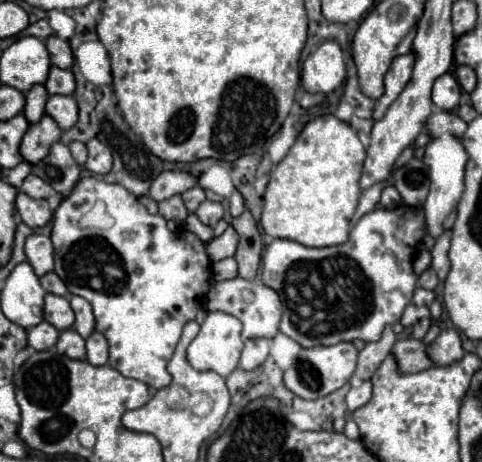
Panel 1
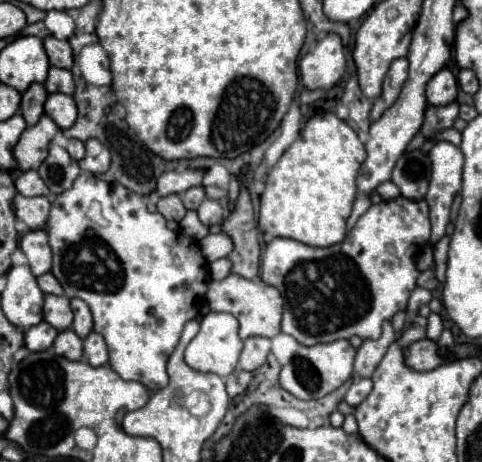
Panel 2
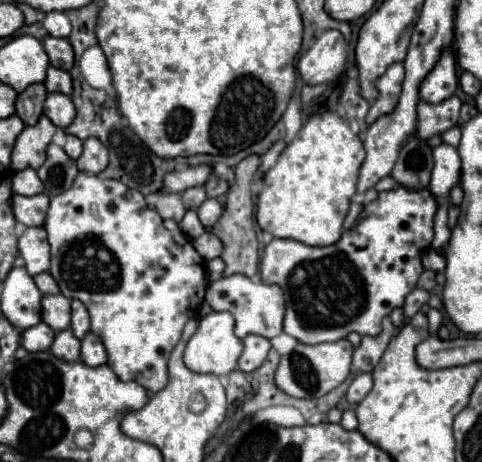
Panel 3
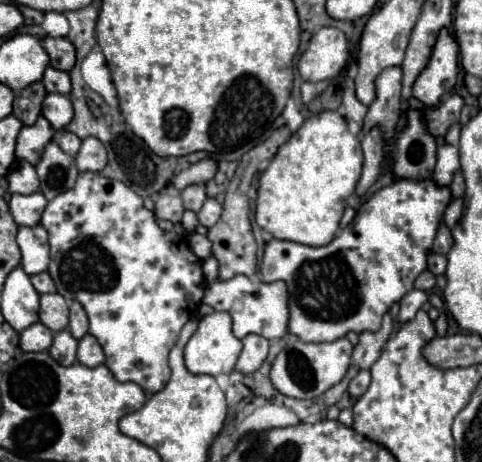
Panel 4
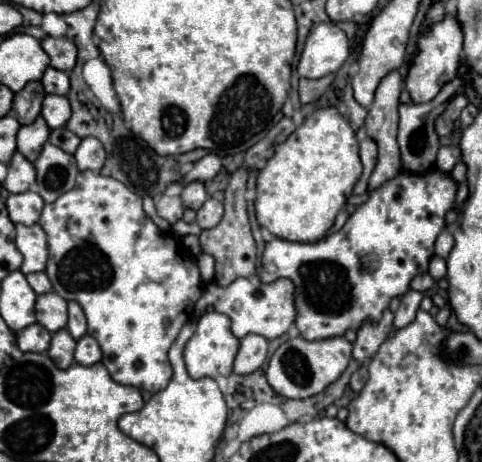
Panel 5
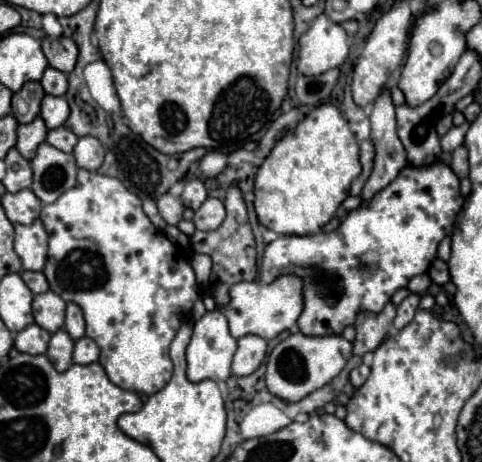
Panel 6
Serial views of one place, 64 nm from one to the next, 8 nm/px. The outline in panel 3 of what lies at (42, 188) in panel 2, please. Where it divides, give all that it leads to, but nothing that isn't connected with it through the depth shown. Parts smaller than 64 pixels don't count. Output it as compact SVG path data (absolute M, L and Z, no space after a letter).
M26 168L12 174L12 190L22 196L34 196L34 194L44 192L44 184L36 176L34 168Z

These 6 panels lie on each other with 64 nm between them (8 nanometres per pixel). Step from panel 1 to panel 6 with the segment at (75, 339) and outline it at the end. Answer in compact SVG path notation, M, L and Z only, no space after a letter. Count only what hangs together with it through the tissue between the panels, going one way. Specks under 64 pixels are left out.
M60 328L58 332L52 334L46 356L50 358L50 362L58 372L64 372L72 364L72 350L74 350L74 340L68 336L64 328Z

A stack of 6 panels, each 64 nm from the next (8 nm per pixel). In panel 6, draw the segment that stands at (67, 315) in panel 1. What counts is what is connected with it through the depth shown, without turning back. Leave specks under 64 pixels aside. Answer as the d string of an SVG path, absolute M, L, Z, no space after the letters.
M52 290L36 296L34 304L32 304L32 310L34 310L36 324L40 328L48 330L50 334L54 334L56 330L60 330L64 326L66 302L60 296L56 296Z

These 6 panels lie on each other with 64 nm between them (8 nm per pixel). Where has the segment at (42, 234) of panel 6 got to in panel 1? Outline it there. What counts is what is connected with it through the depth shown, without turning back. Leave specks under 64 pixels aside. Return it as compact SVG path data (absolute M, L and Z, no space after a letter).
M32 234L26 240L24 250L26 250L28 262L32 264L32 268L38 276L44 276L54 270L54 248L52 248L52 242L48 236Z

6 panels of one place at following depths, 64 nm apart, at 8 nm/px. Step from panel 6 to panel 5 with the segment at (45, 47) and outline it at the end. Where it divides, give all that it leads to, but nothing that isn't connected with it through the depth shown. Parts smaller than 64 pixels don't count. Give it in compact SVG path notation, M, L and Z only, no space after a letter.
M46 36L42 40L44 52L50 56L50 66L62 72L70 72L76 64L76 46L68 38L52 38Z

